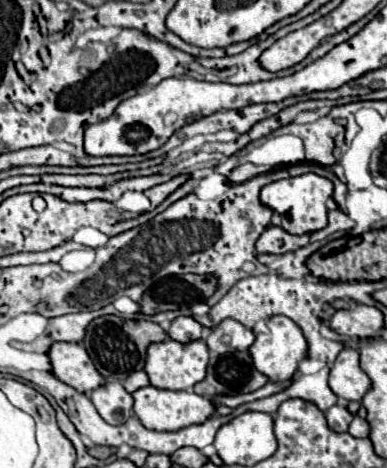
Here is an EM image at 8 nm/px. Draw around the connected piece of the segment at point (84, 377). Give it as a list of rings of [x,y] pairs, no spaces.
[[[55,342],[49,350],[49,358],[53,374],[81,394],[91,394],[95,388],[105,384],[105,378],[93,366],[87,350],[79,344]]]

